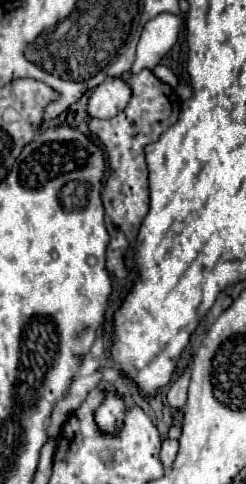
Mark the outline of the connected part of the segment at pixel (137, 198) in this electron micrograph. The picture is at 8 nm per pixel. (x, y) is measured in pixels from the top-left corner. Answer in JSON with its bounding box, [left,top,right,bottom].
[89,69,181,277]

